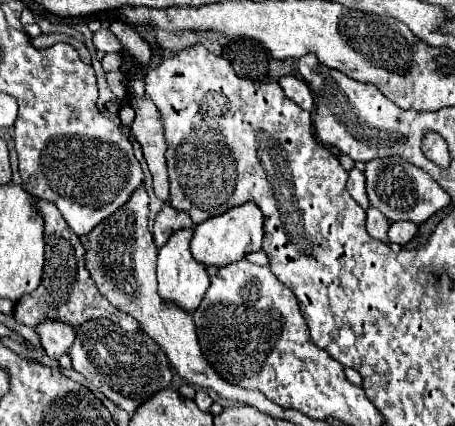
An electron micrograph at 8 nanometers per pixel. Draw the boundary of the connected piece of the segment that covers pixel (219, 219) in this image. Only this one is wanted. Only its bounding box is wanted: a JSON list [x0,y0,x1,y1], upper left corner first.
[191,202,263,268]

